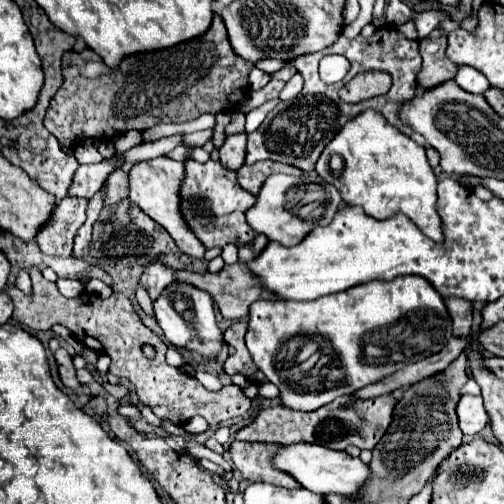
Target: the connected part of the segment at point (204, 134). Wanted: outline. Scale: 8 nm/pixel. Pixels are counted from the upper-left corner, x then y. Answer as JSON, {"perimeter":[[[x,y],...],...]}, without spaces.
{"perimeter":[[[206,129],[198,132],[193,132],[186,134],[184,137],[184,145],[202,147],[208,139],[211,139],[213,136],[214,129]]]}

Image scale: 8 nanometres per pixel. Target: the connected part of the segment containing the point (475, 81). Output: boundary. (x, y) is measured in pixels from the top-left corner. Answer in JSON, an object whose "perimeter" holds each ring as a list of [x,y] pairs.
{"perimeter":[[[461,65],[459,67],[457,77],[455,77],[455,83],[459,87],[463,87],[467,93],[485,93],[491,87],[489,81],[485,79],[485,75],[477,73],[477,69],[467,67],[467,65]]]}

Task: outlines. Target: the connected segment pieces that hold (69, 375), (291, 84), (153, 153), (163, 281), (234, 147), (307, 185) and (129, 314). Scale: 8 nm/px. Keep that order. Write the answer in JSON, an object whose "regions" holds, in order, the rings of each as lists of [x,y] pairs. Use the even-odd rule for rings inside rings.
{"regions":[[[[57,349],[55,351],[55,361],[57,361],[57,373],[59,373],[61,383],[69,389],[77,389],[79,381],[75,377],[75,369],[71,365],[71,355],[65,349]]],[[[295,73],[295,75],[287,81],[285,89],[279,93],[279,99],[281,99],[281,101],[293,99],[301,89],[303,89],[303,77],[301,77],[301,73]]],[[[173,135],[173,137],[163,137],[159,141],[151,141],[151,143],[141,143],[141,145],[135,145],[133,149],[129,149],[127,153],[123,155],[117,155],[115,159],[123,159],[125,165],[121,165],[125,171],[129,171],[129,167],[133,163],[139,163],[139,161],[147,161],[147,159],[153,159],[153,157],[161,157],[165,153],[169,153],[173,147],[181,145],[181,135]]],[[[153,259],[153,261],[145,267],[145,271],[143,271],[143,275],[141,275],[141,283],[143,283],[143,287],[149,291],[151,299],[157,299],[159,293],[161,293],[169,283],[173,283],[173,269],[171,269],[169,265],[165,265],[163,261]]],[[[229,135],[227,141],[223,143],[223,147],[219,149],[221,153],[221,165],[229,167],[231,171],[241,169],[241,165],[245,163],[245,143],[247,143],[247,135]]],[[[317,173],[307,177],[289,177],[289,175],[271,175],[257,195],[257,203],[247,211],[247,223],[263,233],[269,241],[277,241],[285,247],[293,247],[313,231],[317,225],[329,225],[341,203],[341,195],[333,185],[323,181]]],[[[33,267],[29,271],[31,275],[31,293],[23,293],[15,285],[7,285],[3,293],[7,293],[15,305],[13,319],[29,327],[31,331],[47,331],[53,325],[65,325],[69,331],[73,331],[79,341],[95,349],[99,353],[105,353],[111,357],[109,371],[117,377],[123,377],[131,381],[131,393],[139,397],[139,401],[149,407],[157,417],[169,419],[175,425],[187,423],[191,417],[201,415],[209,425],[218,425],[223,421],[241,417],[249,411],[251,399],[245,397],[243,389],[237,385],[225,385],[221,391],[207,391],[195,377],[187,375],[183,369],[171,367],[165,361],[167,345],[151,331],[147,329],[139,315],[135,313],[131,301],[123,293],[111,293],[109,297],[99,297],[95,293],[83,293],[81,299],[65,299],[55,283],[43,279],[41,271]],[[143,345],[151,345],[155,349],[155,357],[147,359],[143,355]]]]}

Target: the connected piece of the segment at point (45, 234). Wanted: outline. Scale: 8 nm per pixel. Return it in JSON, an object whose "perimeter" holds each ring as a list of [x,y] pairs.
{"perimeter":[[[65,197],[53,209],[53,219],[41,227],[37,233],[37,245],[47,255],[69,257],[73,251],[73,237],[77,229],[85,223],[85,199]]]}

